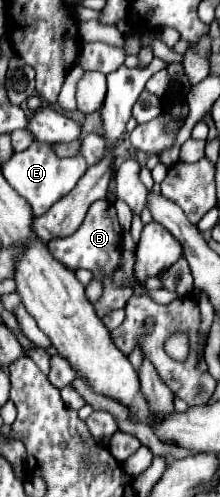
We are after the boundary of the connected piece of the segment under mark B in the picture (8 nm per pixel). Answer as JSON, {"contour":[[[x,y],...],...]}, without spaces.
{"contour":[[[105,199],[103,201],[95,201],[87,215],[85,221],[81,223],[81,227],[65,237],[65,239],[53,239],[53,243],[49,243],[49,253],[53,253],[53,257],[57,261],[61,261],[67,269],[89,269],[93,273],[93,277],[103,285],[103,295],[99,299],[99,309],[95,309],[95,313],[99,317],[125,307],[127,299],[133,295],[133,289],[129,289],[127,285],[119,285],[113,281],[115,271],[121,267],[123,263],[123,249],[121,249],[121,225],[117,221],[117,213],[115,207],[109,205]]]}

